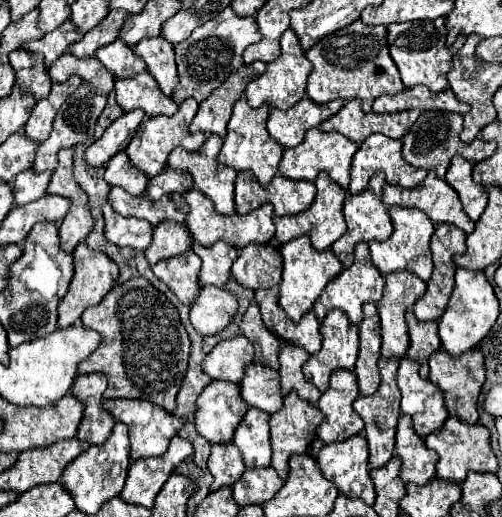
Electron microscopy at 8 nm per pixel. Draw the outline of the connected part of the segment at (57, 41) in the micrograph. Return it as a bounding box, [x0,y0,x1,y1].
[24,21,82,67]

